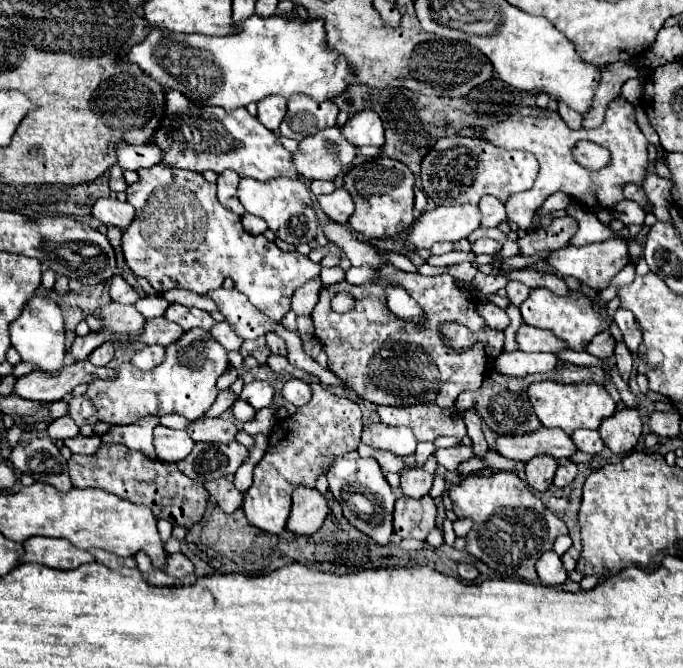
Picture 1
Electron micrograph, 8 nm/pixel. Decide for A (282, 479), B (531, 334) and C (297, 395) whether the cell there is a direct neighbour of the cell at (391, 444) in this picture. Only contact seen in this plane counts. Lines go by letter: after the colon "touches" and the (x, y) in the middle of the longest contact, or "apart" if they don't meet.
A: touches (360, 434)
B: apart
C: apart

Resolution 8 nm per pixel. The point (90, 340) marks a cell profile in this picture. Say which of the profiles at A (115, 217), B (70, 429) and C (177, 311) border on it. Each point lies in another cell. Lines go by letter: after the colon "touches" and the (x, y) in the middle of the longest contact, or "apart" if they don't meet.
A: apart
B: apart
C: apart

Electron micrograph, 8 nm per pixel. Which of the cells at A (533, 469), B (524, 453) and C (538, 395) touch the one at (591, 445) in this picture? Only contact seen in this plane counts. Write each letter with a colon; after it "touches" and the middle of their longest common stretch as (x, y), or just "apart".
A: apart
B: touches (572, 443)
C: touches (583, 427)

